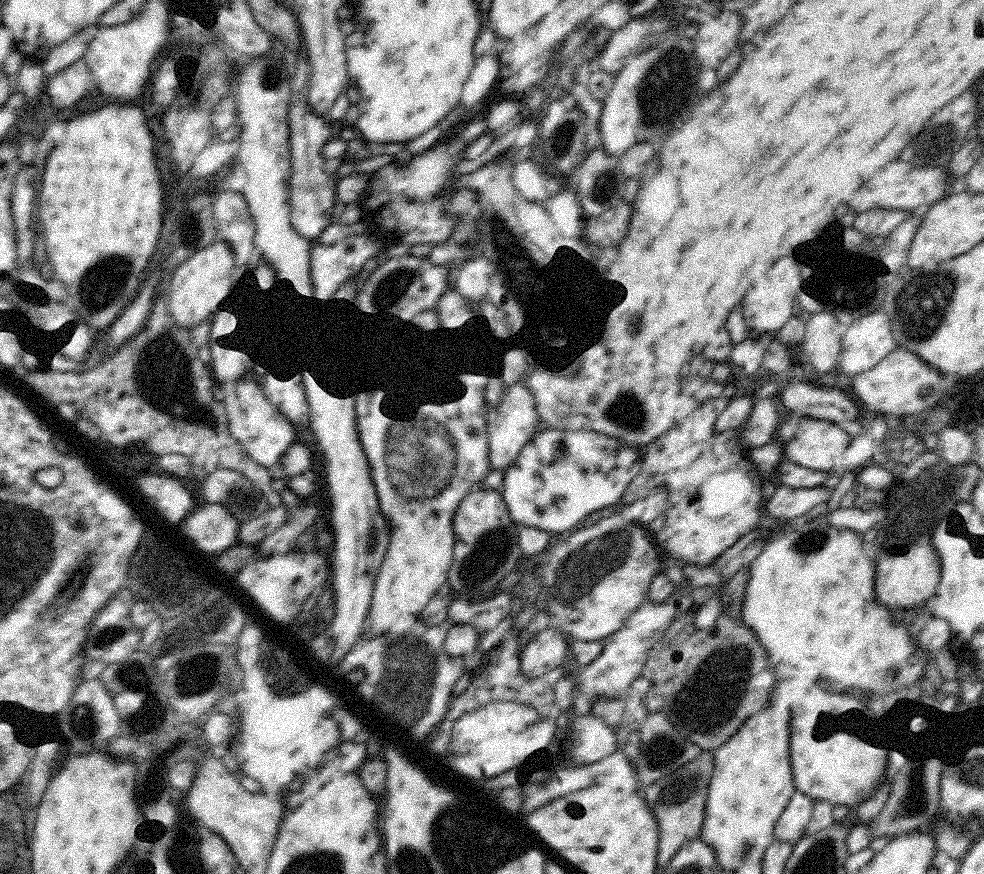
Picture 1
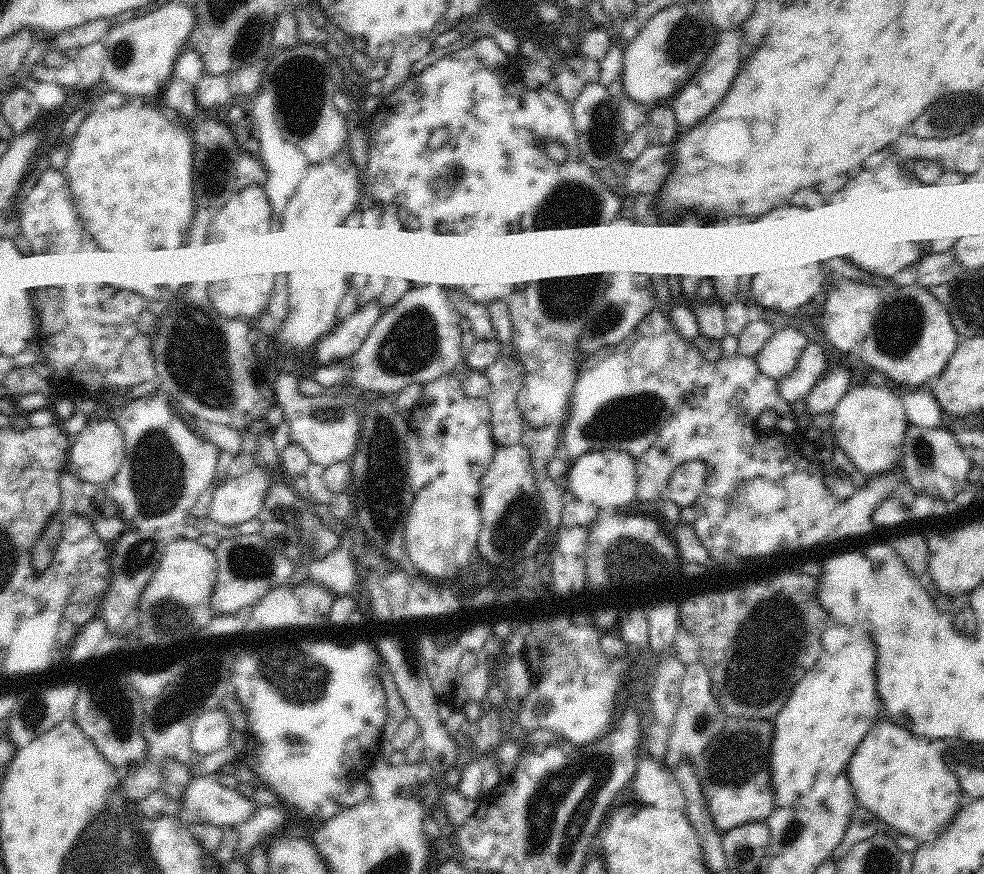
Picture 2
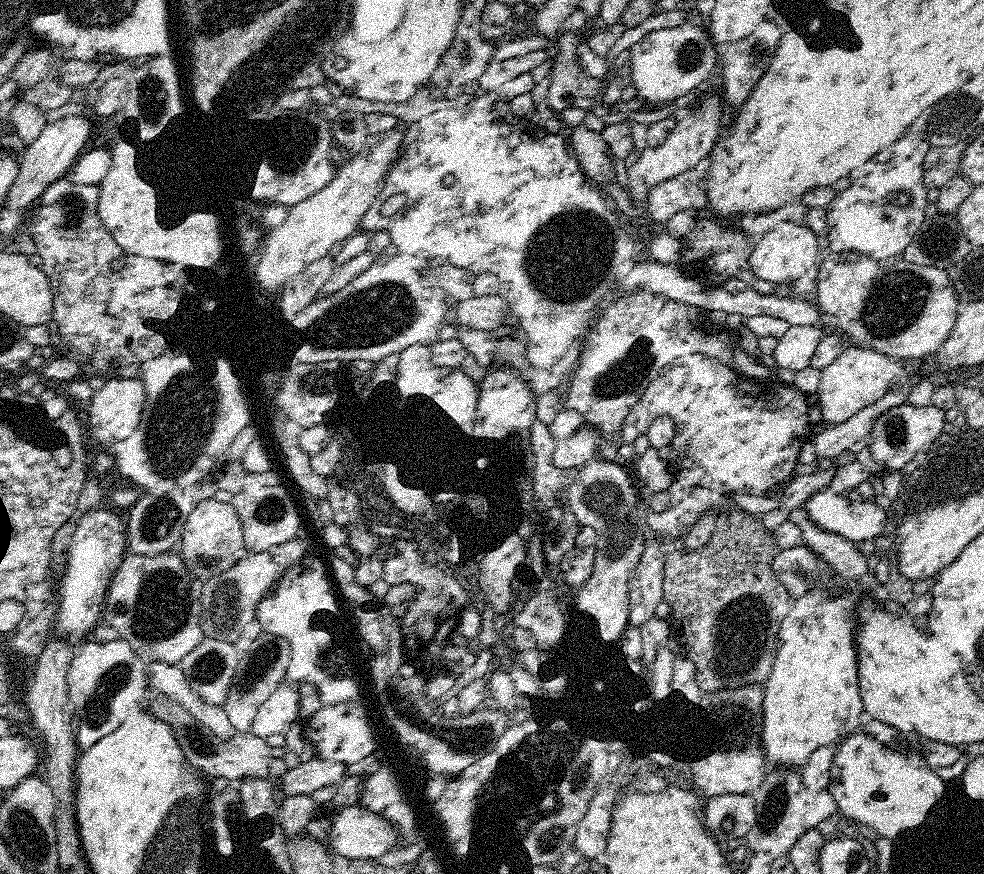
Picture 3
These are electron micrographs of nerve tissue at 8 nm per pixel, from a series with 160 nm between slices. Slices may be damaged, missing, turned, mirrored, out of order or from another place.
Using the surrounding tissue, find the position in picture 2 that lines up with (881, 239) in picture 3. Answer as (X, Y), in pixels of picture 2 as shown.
(892, 260)

